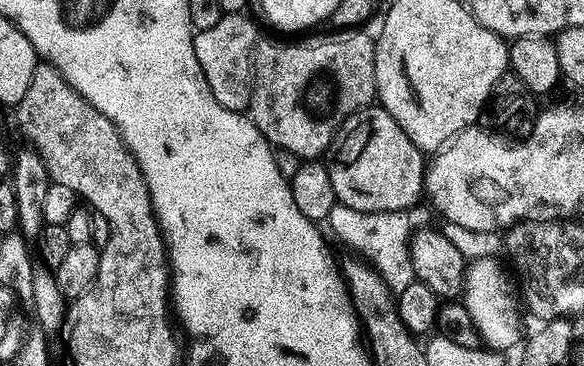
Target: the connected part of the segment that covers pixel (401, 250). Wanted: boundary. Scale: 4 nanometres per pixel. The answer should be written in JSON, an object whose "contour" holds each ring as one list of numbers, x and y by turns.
{"contour":[[335,202,328,217,328,225,344,243,356,248,360,252,358,254,382,275,382,281,390,287,391,292,397,294,408,290,408,286,416,280,410,257,412,231,408,217,406,212,361,212,352,210,352,206]]}

